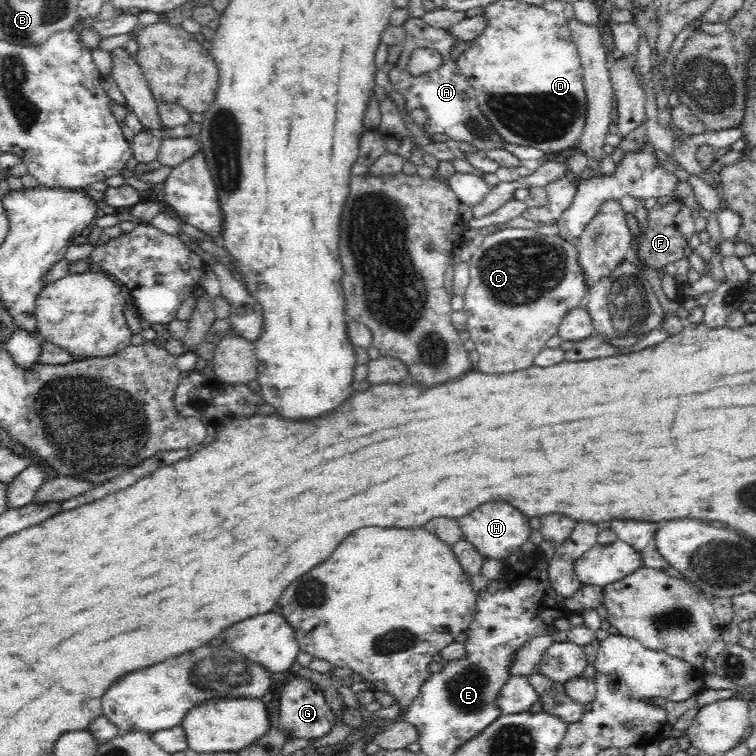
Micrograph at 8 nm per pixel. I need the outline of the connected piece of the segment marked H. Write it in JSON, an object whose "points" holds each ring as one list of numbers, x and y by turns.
{"points":[[486,502,472,510,472,514,462,516,460,526,463,537,482,555,482,558,505,559,508,555,520,551,521,546,529,540,532,529,528,518,508,502]]}

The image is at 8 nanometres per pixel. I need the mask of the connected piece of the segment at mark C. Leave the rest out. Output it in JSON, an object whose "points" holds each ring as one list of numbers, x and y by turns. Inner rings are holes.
{"points":[[511,228,500,229,495,233,486,235,483,242,473,252,471,259,467,262,469,264,470,282,467,286,464,296,463,311,468,317,467,332,470,334,470,340,474,342,475,349,479,352,479,360,473,367,483,372,483,374,505,374,516,372,533,366,534,357,546,346,546,341,557,334,557,330,561,320,574,308,580,307,586,301,588,288,585,283,583,270,578,264,578,249,575,242,564,240,560,235,544,235,535,231,534,229,525,228]]}

